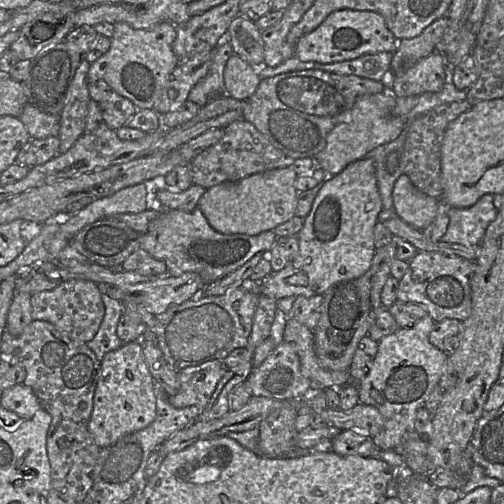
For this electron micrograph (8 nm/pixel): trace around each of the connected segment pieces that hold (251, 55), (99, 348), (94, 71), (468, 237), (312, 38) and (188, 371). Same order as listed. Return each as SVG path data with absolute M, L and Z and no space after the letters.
M238 15L228 28L227 38L234 54L251 66L264 62L264 42L255 22Z
M101 292L101 297L105 305L105 314L97 334L86 343L100 361L100 364L107 352L124 345L124 342L116 333L119 319L123 314L123 305L119 300L111 298L105 292Z
M118 22L114 28L109 50L90 65L89 83L104 79L113 91L132 101L138 110L152 109L179 62L172 51L177 27L163 22L152 30L144 30Z
M485 194L468 208L451 207L449 225L440 241L464 246L480 245L488 226L498 215L494 195Z
M337 10L312 32L300 37L295 44L295 57L300 61L314 61L322 64L349 61L362 55L379 52L394 53L398 40L388 29L384 18L377 12Z
M211 360L198 366L181 369L178 371L179 391L168 397L169 403L176 408L204 408L227 371L223 360Z

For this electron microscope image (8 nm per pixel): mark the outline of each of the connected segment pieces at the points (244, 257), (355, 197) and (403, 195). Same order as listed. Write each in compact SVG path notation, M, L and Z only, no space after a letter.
M198 207L192 211L167 209L161 212L138 238L140 249L164 261L170 276L178 277L185 272L195 272L201 276L202 286L232 273L254 255L268 252L276 240L273 230L258 235L220 233L211 227Z
M372 159L350 163L342 172L323 181L311 211L297 234L299 251L287 266L263 278L261 294L275 300L284 297L323 295L330 287L364 275L376 251L374 231L383 210L376 167Z
M408 175L396 180L392 196L395 211L408 224L424 230L434 221L439 199L418 190Z

